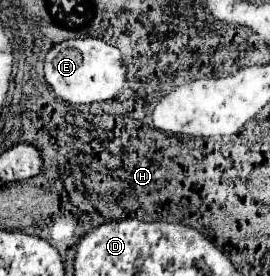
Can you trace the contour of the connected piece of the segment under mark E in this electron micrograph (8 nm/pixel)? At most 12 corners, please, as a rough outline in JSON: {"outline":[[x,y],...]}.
{"outline":[[67,39],[45,81],[67,103],[113,99],[127,69],[101,39]]}

